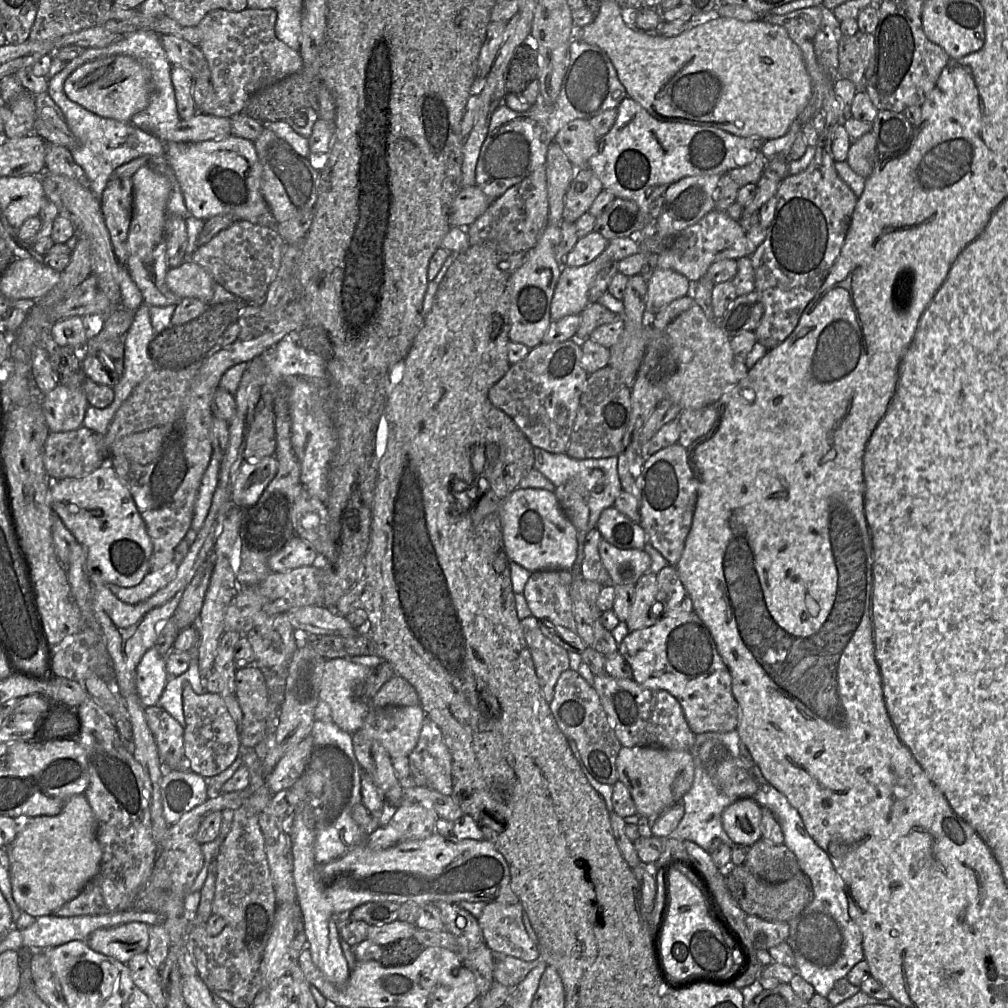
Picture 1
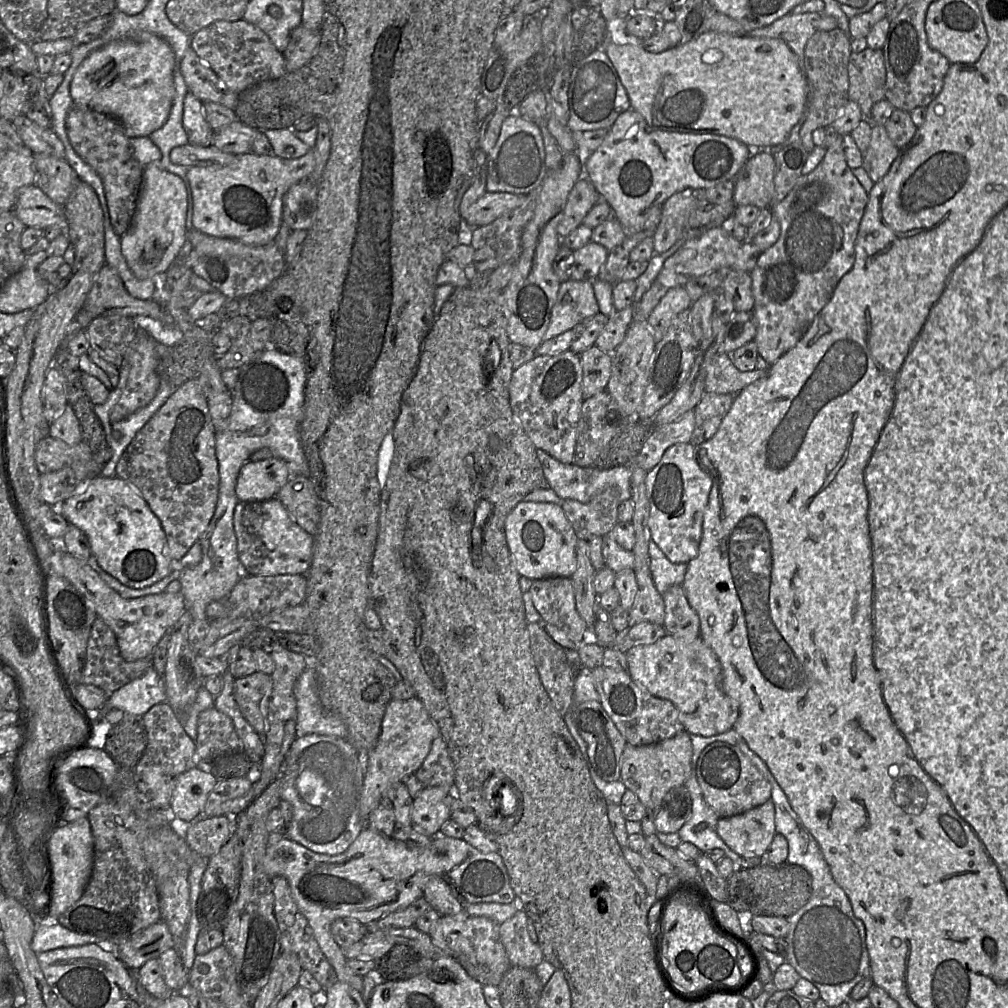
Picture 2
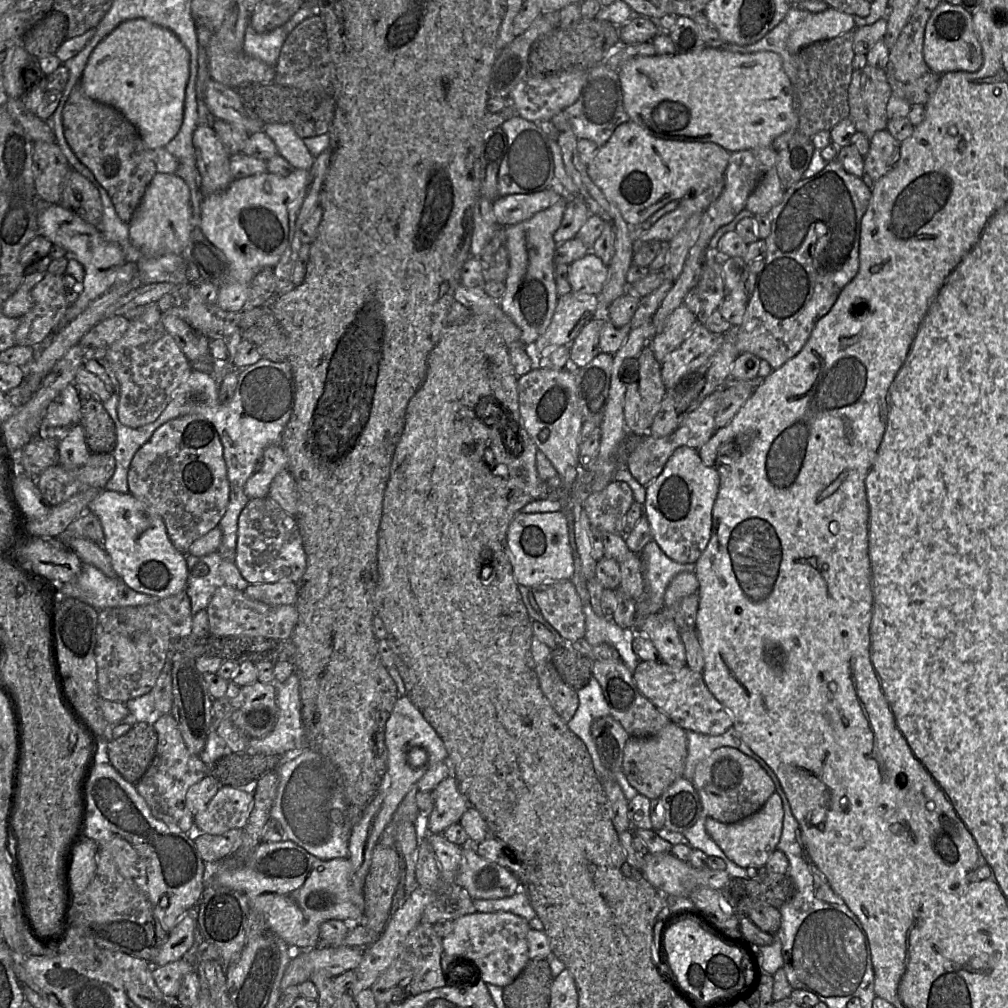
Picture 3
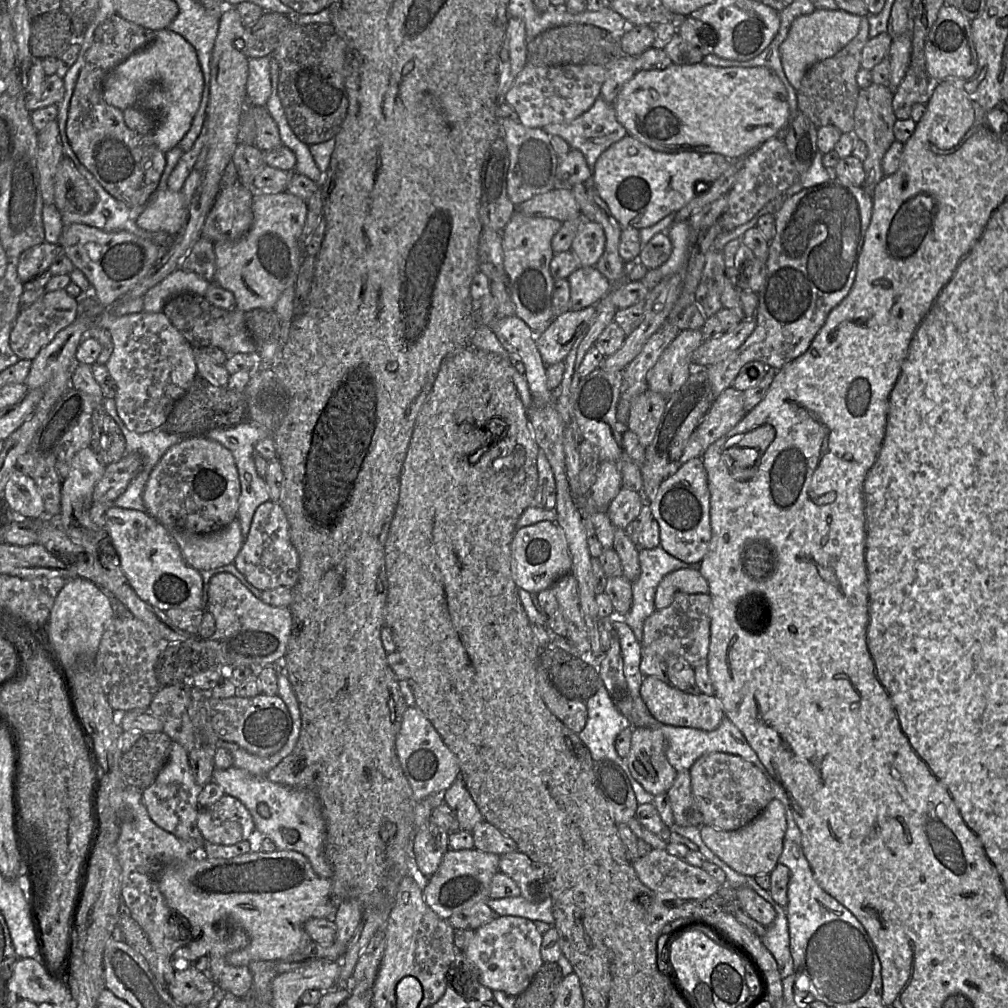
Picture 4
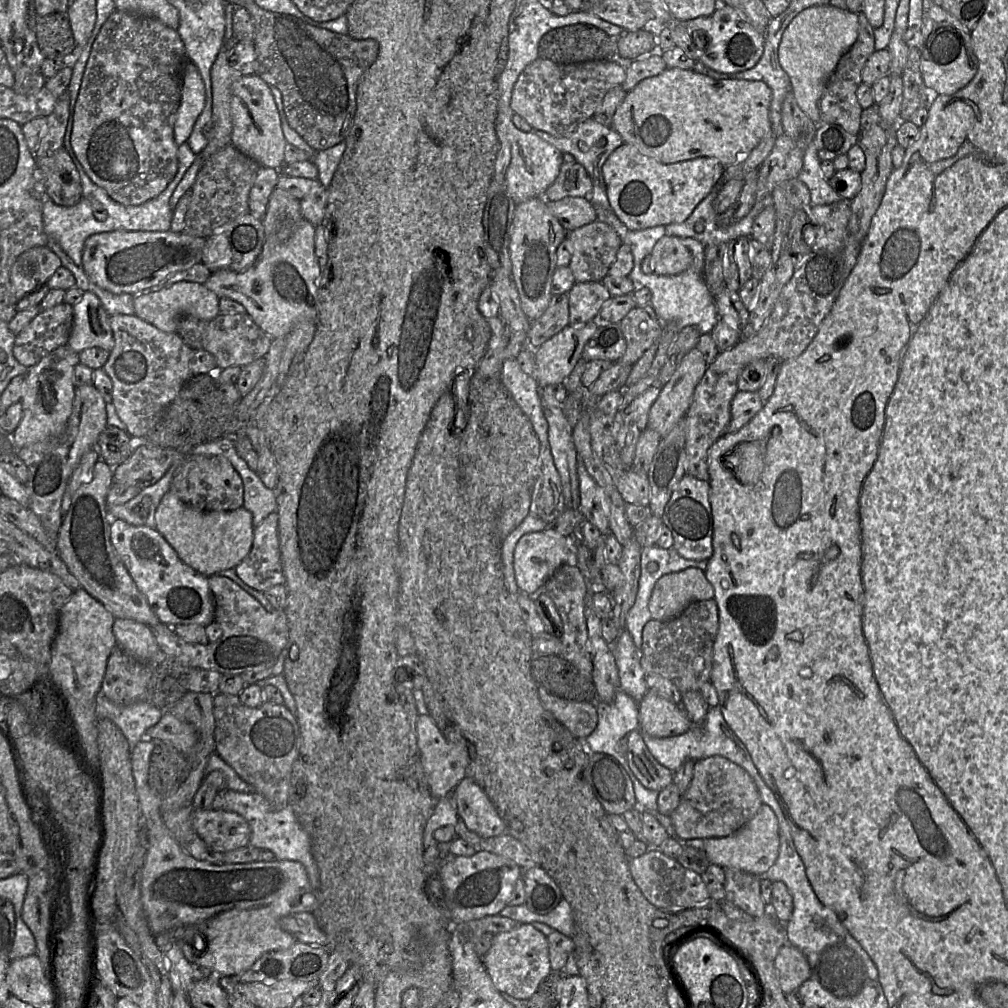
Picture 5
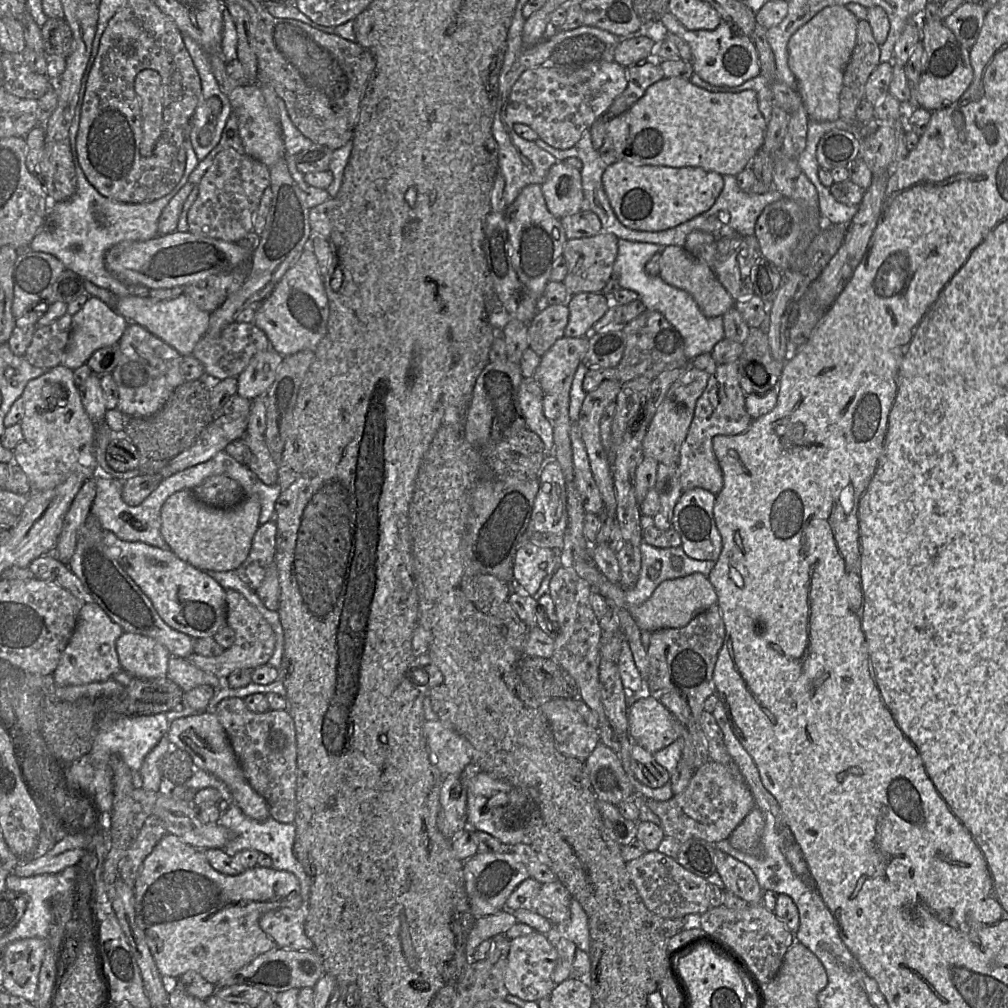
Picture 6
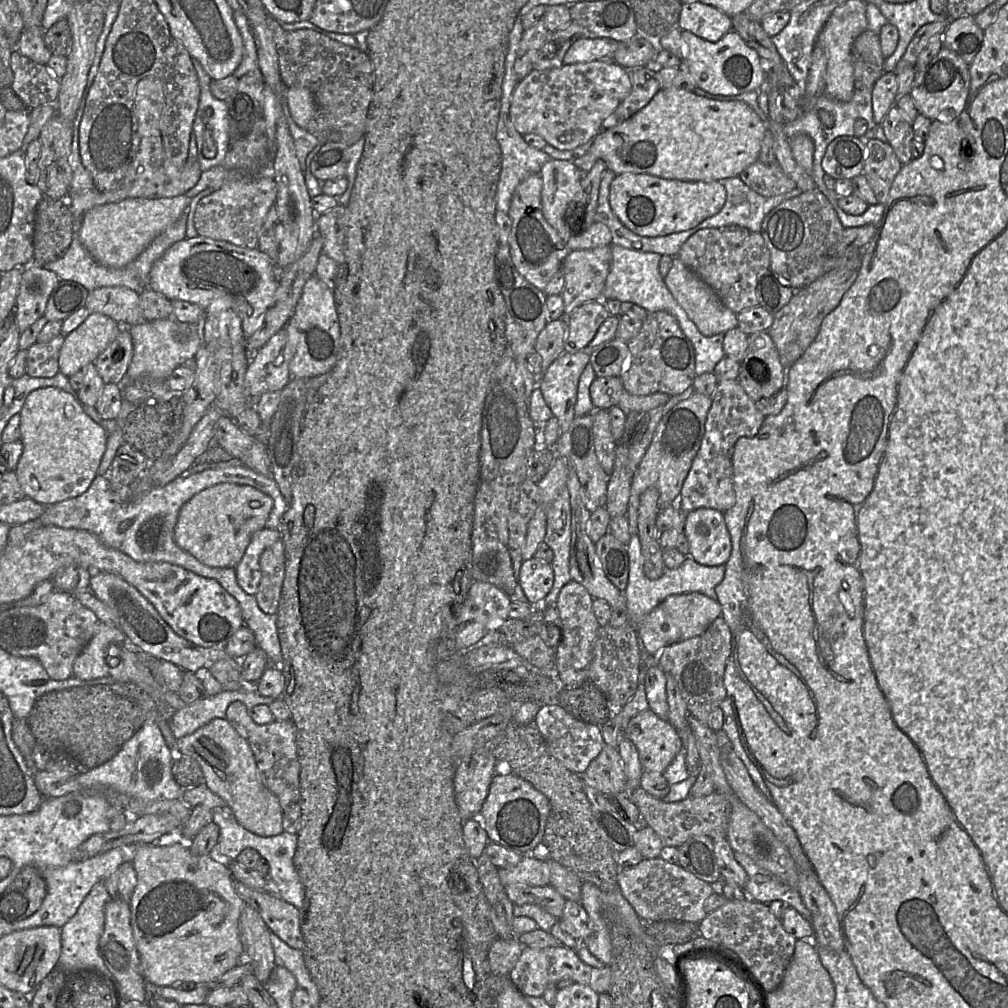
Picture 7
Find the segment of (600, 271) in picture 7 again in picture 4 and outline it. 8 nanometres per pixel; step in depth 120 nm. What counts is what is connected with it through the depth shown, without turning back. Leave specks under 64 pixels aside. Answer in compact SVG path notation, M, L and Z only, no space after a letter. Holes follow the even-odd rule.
M583 220L573 240L571 251L583 267L596 267L605 250L606 236L603 227Z

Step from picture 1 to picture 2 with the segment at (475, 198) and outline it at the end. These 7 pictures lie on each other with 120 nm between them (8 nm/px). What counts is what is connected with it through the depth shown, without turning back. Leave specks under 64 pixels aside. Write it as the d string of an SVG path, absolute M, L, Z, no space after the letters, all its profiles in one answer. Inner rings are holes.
M486 192L466 211L464 221L471 228L485 226L506 212L517 208L524 195L507 192Z

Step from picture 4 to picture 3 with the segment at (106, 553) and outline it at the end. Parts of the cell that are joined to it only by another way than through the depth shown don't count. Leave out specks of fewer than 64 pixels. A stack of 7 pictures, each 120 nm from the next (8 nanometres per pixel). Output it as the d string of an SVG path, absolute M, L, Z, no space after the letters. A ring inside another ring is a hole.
M79 423L73 425L67 435L58 443L59 464L67 470L78 469L86 464L91 451L84 436L84 428Z

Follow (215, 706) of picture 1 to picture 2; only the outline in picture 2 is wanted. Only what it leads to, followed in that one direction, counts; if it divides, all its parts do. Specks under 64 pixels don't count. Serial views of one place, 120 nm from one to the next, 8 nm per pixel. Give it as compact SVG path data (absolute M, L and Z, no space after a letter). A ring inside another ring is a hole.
M215 707L199 713L194 743L194 762L201 770L210 771L211 762L218 756L244 751L232 720Z

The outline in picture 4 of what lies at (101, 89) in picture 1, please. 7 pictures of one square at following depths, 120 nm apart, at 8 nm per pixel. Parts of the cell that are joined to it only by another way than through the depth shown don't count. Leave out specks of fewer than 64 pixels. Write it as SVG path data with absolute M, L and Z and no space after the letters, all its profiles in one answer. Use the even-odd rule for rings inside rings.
M162 29L155 31L154 38L153 40L143 49L137 51L136 53L132 54L129 58L127 58L124 62L119 64L116 68L114 68L108 75L105 77L103 81L103 98L105 102L111 106L114 106L120 110L125 110L124 111L124 119L127 125L130 123L133 123L133 119L130 116L130 114L133 114L133 116L138 117L138 113L133 111L130 107L137 107L141 108L145 111L152 111L157 119L157 125L154 131L154 140L158 148L166 153L169 150L172 150L173 148L177 147L179 142L183 139L183 137L187 134L189 131L192 121L199 110L201 100L202 100L202 94L204 90L204 77L203 73L201 71L201 67L197 58L196 51L194 47L187 42L181 35L177 34L176 32L173 32L169 29ZM149 84L152 84L150 87L149 93L145 94L143 93L143 90L148 87ZM130 108L130 109L128 109Z

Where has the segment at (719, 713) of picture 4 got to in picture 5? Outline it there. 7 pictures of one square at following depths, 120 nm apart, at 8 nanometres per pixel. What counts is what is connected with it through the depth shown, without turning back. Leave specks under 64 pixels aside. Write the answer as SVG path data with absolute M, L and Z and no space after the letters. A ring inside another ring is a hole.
M649 689L639 702L640 731L655 738L686 733L692 722L681 705L676 705Z

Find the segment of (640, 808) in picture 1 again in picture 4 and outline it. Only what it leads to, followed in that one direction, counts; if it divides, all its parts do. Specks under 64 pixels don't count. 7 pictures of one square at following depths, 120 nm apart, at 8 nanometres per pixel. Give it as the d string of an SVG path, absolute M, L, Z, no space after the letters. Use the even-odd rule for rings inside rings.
M632 727L631 746L625 761L633 778L653 796L666 793L677 774L666 758L665 747L665 738L657 727Z

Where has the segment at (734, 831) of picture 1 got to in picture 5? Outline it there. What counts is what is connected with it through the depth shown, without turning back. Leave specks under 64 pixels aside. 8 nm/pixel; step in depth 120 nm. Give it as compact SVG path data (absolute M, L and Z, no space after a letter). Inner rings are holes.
M765 804L735 833L721 838L703 839L703 850L711 864L738 869L755 876L766 872L775 863L779 847L778 821L772 809Z

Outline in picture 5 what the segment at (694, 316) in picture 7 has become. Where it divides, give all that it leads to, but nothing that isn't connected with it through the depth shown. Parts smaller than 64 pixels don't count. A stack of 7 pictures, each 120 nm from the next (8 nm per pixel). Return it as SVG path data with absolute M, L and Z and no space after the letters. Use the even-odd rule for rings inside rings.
M662 236L650 253L653 272L658 275L677 275L688 270L692 255L679 237Z

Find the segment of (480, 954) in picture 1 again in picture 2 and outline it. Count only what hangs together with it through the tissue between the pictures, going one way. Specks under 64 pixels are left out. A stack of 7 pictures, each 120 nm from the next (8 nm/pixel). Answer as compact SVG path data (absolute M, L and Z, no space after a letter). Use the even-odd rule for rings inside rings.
M431 875L426 881L424 898L441 915L465 913L463 902L453 893L448 882L441 876Z

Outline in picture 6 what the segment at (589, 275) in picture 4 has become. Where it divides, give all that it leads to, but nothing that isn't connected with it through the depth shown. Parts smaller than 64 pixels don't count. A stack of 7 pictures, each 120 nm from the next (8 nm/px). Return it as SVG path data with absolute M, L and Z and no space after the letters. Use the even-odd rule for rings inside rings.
M582 292L572 295L567 303L569 320L565 328L567 337L584 337L609 309L610 301L603 293Z

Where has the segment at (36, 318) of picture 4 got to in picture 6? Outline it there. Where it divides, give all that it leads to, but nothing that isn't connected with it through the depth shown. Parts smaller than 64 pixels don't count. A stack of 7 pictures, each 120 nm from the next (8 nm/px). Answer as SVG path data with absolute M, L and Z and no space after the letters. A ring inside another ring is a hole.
M66 313L46 326L37 327L24 358L37 368L49 370L61 364L68 345L72 316Z

